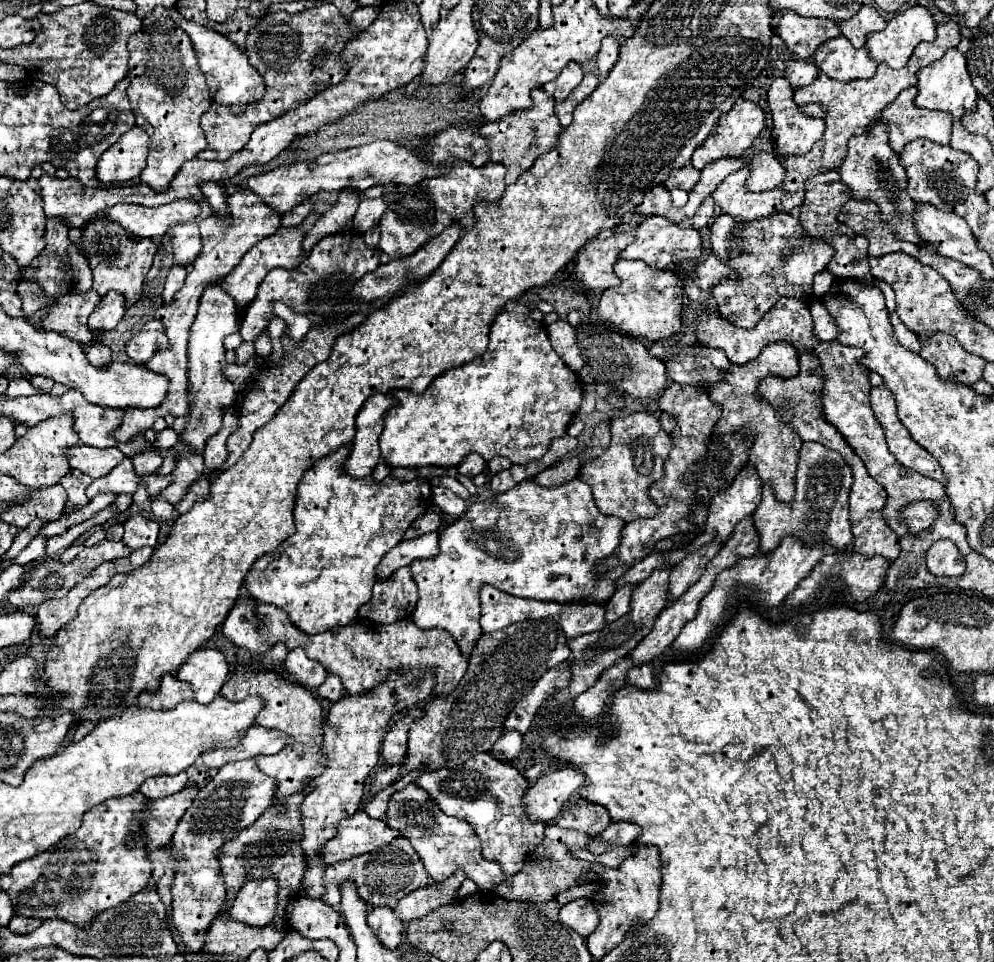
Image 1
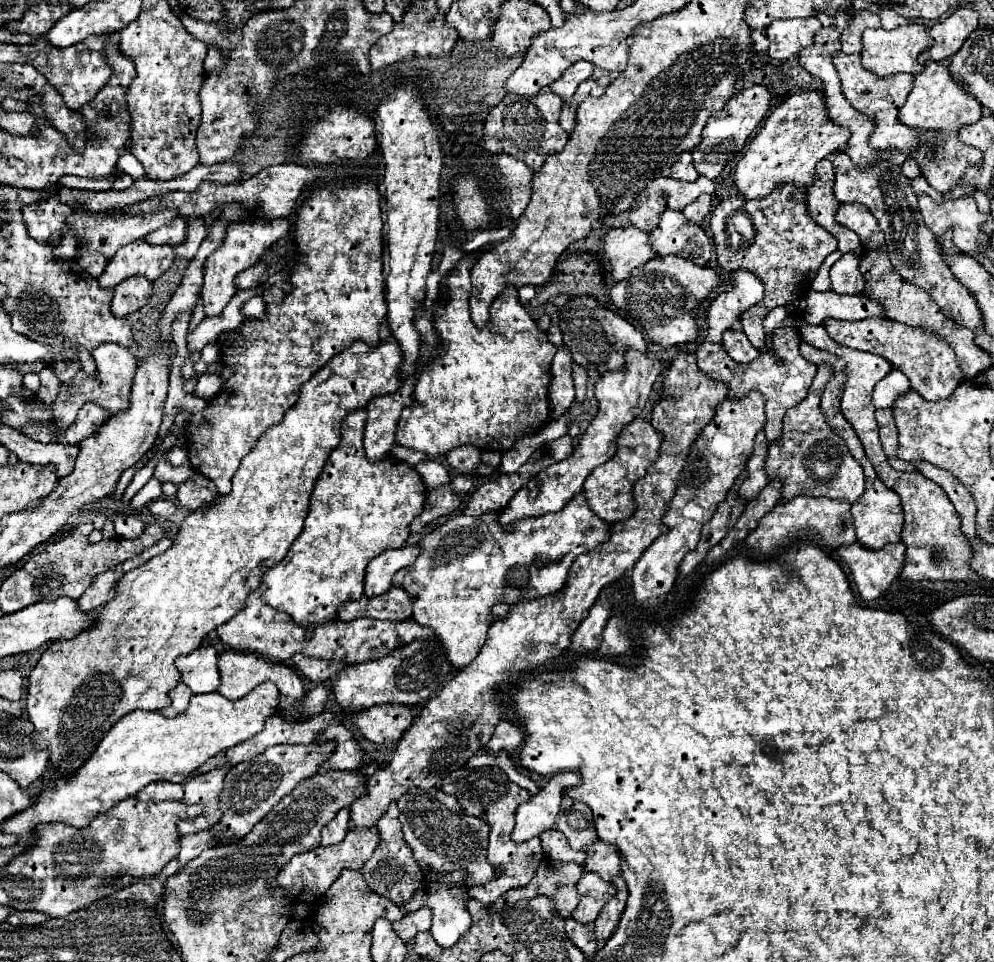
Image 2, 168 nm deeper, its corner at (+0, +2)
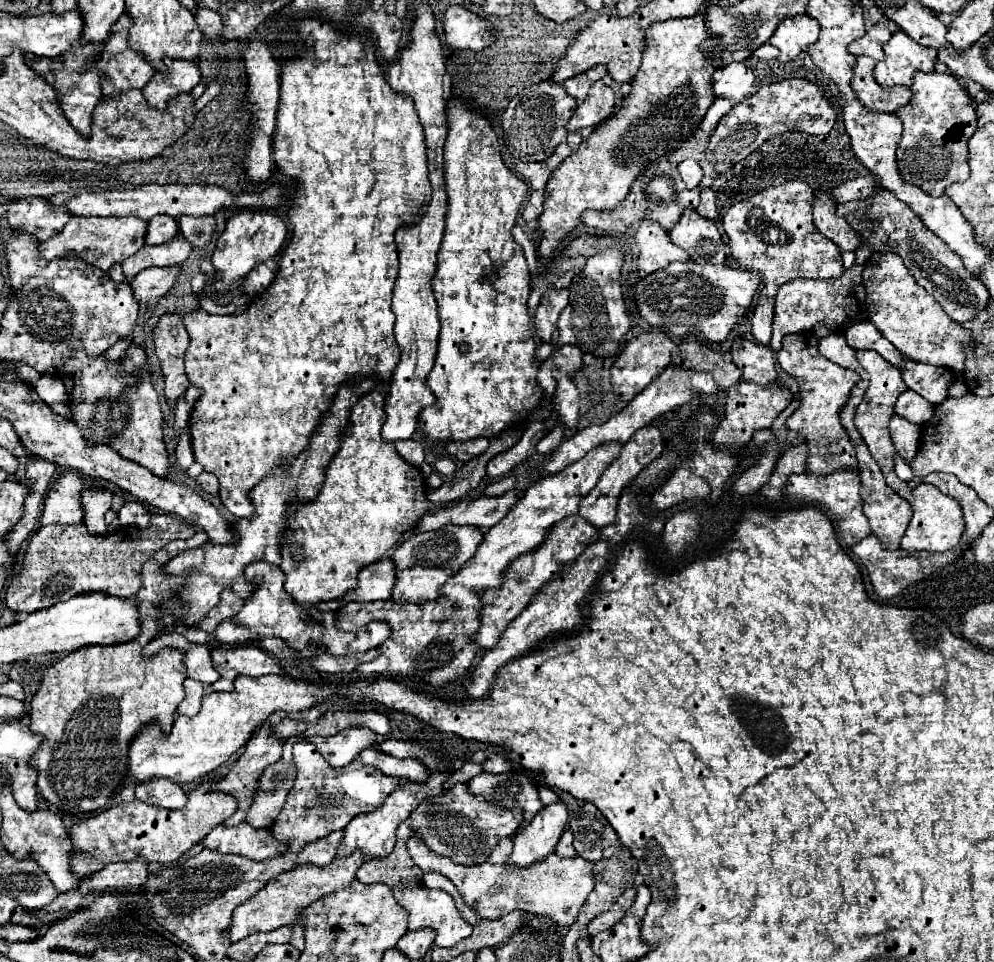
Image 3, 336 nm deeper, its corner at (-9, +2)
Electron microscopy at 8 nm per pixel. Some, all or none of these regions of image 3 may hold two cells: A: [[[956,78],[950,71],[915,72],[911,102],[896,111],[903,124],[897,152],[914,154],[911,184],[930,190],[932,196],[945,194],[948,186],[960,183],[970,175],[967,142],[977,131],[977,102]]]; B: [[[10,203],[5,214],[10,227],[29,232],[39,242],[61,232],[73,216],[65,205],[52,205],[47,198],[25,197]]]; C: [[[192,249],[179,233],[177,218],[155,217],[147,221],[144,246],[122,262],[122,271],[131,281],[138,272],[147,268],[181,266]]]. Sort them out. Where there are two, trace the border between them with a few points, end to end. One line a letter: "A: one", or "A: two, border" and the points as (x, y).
A: one
B: one
C: two, border (179, 233), (171, 242), (158, 244), (144, 243)

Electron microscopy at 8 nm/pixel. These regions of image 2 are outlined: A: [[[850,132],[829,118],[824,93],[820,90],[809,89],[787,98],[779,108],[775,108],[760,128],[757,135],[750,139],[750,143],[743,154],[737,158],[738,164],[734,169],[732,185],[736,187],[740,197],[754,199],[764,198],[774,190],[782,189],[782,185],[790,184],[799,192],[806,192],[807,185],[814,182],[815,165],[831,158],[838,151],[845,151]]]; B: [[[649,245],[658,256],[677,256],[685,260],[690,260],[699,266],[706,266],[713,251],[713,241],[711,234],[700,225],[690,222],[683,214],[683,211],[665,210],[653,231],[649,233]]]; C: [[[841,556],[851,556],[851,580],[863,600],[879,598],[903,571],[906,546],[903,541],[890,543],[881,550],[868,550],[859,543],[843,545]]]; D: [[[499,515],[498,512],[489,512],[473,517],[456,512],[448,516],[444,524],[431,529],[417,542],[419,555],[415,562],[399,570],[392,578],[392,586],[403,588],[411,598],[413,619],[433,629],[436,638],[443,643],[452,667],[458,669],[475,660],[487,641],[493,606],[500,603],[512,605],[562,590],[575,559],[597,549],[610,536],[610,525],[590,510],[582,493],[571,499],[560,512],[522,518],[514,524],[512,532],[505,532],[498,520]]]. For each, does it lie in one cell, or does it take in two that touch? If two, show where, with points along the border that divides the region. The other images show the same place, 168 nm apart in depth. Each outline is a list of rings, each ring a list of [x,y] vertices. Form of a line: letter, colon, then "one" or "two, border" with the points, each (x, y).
A: one
B: one
C: one
D: one

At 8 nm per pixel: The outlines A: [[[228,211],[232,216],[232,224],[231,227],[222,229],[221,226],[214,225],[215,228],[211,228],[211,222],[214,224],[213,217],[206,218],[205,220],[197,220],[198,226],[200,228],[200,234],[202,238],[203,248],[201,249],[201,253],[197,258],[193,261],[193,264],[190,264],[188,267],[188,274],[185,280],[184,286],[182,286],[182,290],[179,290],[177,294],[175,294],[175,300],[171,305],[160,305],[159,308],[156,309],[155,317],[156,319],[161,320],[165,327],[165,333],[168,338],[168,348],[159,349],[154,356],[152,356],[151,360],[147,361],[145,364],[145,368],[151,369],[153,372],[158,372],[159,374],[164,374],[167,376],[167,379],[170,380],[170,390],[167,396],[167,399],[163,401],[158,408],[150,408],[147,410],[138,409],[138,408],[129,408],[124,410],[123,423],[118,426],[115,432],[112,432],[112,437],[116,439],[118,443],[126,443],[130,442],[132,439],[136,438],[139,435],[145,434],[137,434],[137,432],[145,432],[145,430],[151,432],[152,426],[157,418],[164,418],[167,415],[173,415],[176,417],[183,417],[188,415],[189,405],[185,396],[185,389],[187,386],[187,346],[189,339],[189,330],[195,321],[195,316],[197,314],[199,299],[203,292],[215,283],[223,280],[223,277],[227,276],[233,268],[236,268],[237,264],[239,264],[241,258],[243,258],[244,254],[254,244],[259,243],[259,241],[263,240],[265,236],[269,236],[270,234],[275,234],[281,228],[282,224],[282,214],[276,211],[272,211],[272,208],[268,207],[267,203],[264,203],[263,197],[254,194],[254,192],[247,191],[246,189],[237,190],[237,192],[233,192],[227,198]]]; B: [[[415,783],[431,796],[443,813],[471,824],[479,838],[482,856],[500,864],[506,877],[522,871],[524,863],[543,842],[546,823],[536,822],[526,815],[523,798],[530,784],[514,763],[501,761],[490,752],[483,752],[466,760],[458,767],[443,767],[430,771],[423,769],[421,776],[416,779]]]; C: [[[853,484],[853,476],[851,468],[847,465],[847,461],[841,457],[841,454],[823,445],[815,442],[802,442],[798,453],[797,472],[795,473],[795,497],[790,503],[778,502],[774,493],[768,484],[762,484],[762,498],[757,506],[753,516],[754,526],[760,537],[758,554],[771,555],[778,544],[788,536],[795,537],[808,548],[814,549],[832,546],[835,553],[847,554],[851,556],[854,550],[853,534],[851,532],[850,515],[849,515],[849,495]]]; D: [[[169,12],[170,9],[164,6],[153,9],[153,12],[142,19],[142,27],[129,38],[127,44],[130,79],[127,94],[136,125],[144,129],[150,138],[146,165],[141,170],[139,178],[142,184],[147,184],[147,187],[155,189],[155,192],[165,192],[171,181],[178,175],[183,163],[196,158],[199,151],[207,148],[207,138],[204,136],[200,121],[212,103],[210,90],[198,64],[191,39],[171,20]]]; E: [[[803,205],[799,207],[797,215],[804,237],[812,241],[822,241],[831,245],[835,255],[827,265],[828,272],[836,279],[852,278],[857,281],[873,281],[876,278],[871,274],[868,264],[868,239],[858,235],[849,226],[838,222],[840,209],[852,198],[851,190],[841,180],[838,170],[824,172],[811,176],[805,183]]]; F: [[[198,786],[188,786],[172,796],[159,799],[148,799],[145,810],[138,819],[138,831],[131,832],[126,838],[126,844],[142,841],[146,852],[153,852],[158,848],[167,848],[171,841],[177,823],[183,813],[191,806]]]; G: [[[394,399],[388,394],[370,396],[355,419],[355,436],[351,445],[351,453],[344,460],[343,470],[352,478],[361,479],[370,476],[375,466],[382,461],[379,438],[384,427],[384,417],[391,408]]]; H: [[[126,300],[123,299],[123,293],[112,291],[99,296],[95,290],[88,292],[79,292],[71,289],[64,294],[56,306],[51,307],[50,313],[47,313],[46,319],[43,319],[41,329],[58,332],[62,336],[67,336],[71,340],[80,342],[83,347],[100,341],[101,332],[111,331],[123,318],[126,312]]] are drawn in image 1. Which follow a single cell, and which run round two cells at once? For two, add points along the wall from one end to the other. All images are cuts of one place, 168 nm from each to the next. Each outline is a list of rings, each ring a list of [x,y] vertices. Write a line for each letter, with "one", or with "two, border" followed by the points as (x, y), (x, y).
A: one
B: one
C: one
D: one
E: one
F: one
G: one
H: two, border (102, 296), (87, 318), (87, 324), (92, 329), (100, 332)

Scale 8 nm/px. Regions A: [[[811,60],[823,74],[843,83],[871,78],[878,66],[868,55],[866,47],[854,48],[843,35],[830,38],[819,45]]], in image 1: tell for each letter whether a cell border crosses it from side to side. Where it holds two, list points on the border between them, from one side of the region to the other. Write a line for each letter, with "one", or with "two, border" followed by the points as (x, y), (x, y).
A: one

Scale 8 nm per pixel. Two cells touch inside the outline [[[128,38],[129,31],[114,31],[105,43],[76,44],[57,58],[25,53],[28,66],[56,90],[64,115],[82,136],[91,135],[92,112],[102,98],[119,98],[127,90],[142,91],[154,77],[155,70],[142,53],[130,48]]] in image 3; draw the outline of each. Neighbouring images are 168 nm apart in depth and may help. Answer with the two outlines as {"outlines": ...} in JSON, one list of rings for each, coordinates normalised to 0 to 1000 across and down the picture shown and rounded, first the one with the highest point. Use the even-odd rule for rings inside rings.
{"outlines":[[[[115,32],[110,36],[101,58],[99,74],[104,102],[120,102],[128,94],[141,94],[155,80],[156,73],[143,55],[131,50],[130,32]]],[[[91,44],[87,47],[76,46],[57,60],[25,55],[28,69],[40,77],[41,81],[52,89],[52,93],[56,94],[58,105],[64,113],[64,120],[82,141],[92,140],[93,116],[104,102],[99,70],[105,47],[106,45],[101,44]]]]}

